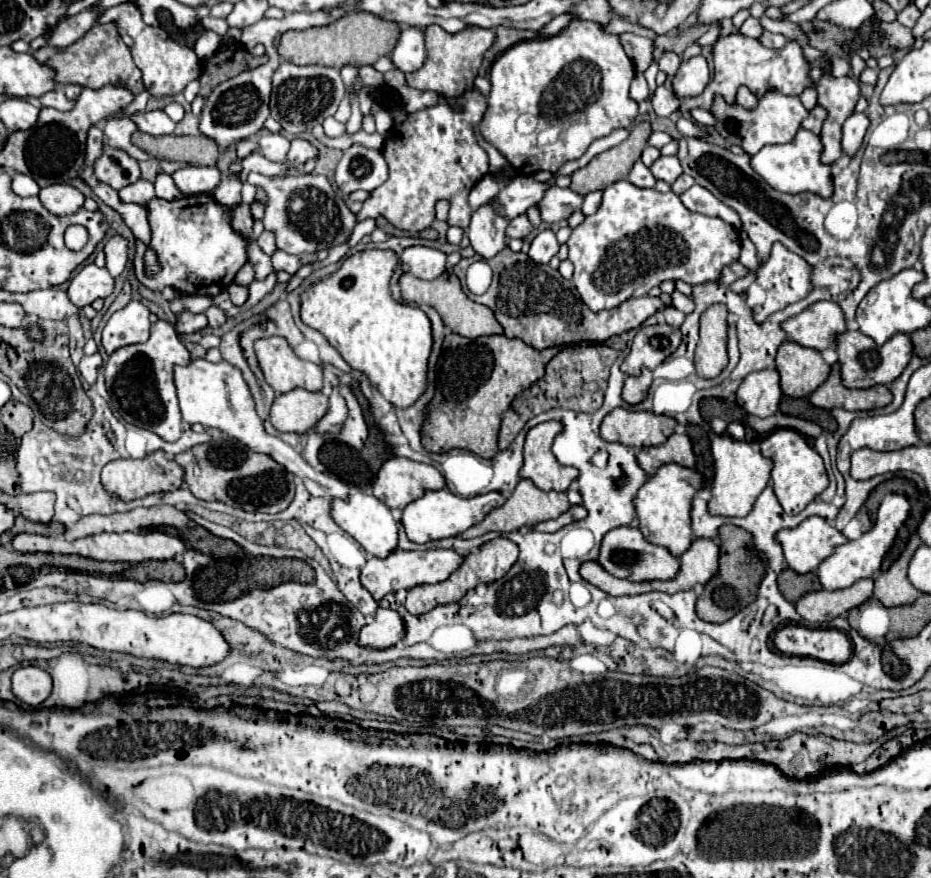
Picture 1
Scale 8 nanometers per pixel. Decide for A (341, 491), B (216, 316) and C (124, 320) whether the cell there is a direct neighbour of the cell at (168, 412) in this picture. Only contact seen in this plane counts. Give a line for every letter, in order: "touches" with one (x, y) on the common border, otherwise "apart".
A: touches (176, 391)
B: apart
C: touches (134, 343)

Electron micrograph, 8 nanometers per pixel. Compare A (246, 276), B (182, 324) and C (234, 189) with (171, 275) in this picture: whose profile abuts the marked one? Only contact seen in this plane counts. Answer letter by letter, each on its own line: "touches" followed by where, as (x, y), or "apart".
A: touches (239, 270)
B: apart
C: touches (222, 203)

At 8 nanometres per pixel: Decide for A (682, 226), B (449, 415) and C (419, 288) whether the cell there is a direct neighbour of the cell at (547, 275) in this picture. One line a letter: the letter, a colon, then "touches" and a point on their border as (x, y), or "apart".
A: touches (604, 309)
B: touches (528, 344)
C: touches (489, 307)

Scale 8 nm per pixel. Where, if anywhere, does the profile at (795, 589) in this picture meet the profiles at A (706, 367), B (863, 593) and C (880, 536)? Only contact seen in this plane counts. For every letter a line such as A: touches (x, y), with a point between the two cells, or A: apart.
A: apart
B: touches (806, 593)
C: touches (818, 580)

